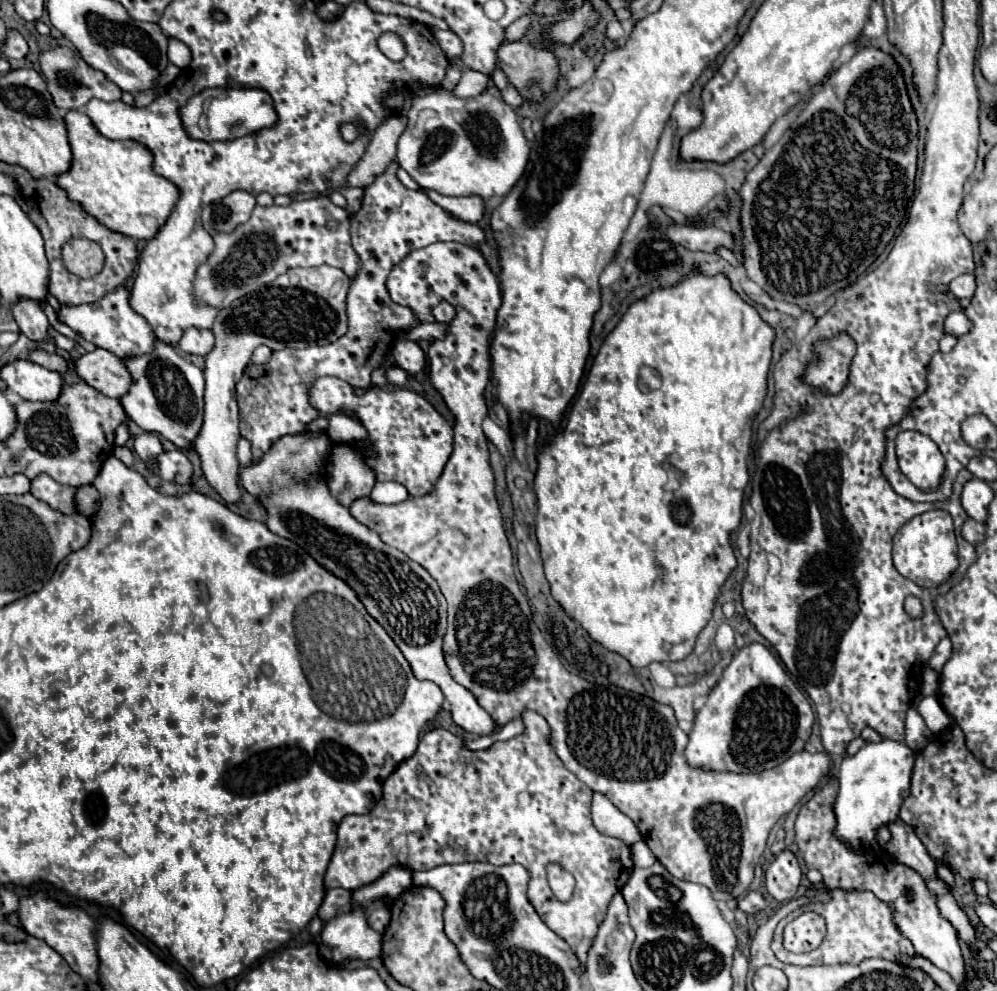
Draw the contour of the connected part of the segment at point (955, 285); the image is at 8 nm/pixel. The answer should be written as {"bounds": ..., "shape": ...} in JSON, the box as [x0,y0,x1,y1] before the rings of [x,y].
{"bounds":[949,274,975,298],"shape":[[[963,274],[959,278],[955,278],[949,284],[949,292],[955,294],[957,298],[971,298],[975,292],[975,276],[973,274]]]}

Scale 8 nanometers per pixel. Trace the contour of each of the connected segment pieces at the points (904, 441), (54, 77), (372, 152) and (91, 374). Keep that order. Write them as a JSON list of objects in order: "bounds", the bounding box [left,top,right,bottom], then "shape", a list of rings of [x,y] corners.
[{"bounds":[897,430,945,490],"shape":[[[903,430],[897,440],[897,460],[903,474],[921,490],[933,490],[945,470],[945,460],[939,446],[921,432]]]},{"bounds":[39,46,123,110],"shape":[[[55,46],[39,56],[41,74],[47,82],[47,90],[53,96],[53,104],[61,110],[83,110],[91,98],[99,98],[103,102],[115,102],[121,100],[123,90],[117,84],[111,84],[103,72],[91,68],[73,48],[67,46]]]},{"bounds":[345,114,407,188],"shape":[[[405,114],[387,116],[387,120],[383,120],[383,124],[379,124],[379,128],[375,130],[375,134],[363,154],[363,160],[359,160],[359,164],[353,168],[351,176],[347,176],[345,188],[369,186],[377,174],[385,172],[385,168],[395,158],[397,140],[405,128],[407,128]]]},{"bounds":[73,348,131,398],"shape":[[[103,348],[79,356],[73,362],[73,368],[81,380],[111,398],[121,398],[131,386],[131,376],[125,364]]]}]

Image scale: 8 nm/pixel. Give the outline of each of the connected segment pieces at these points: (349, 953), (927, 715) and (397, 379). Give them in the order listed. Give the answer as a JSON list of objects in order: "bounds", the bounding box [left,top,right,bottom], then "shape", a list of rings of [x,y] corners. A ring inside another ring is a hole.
[{"bounds":[319,908,381,964],"shape":[[[357,908],[341,912],[325,922],[319,954],[329,964],[341,964],[347,958],[371,960],[381,956],[381,944],[381,934],[367,924],[363,908]]]},{"bounds":[919,696,951,734],"shape":[[[925,696],[919,702],[919,714],[923,716],[925,724],[935,734],[939,734],[951,726],[951,716],[945,712],[941,702],[935,696]]]},{"bounds":[387,368,407,386],"shape":[[[391,368],[391,370],[387,370],[387,380],[389,380],[389,384],[405,386],[407,374],[405,374],[405,370],[401,370],[401,368]]]}]

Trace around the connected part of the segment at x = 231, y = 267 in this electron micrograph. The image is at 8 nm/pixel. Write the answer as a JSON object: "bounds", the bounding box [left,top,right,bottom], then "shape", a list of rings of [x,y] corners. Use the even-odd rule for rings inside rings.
{"bounds":[195,196,359,308],"shape":[[[327,196],[287,206],[255,206],[245,224],[231,234],[217,234],[213,240],[215,252],[197,270],[195,292],[199,300],[217,308],[227,308],[233,300],[273,282],[289,268],[329,264],[341,268],[349,278],[359,270],[359,256],[349,238],[349,216],[345,208],[331,204]],[[327,220],[335,220],[337,228],[329,230]]]}

